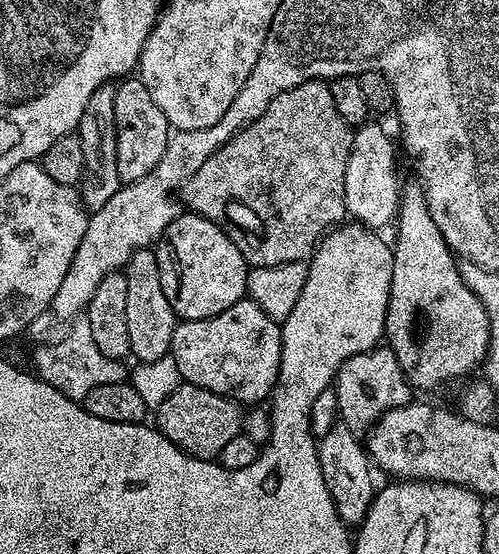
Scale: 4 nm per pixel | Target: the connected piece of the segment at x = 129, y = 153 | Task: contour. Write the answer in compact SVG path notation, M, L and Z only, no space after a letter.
M140 78L122 79L115 90L115 122L111 125L111 140L117 143L115 151L119 174L125 184L134 184L139 178L147 178L147 174L159 166L159 158L163 158L163 150L167 150L170 135L167 118L163 110L151 102L147 86L143 86Z

